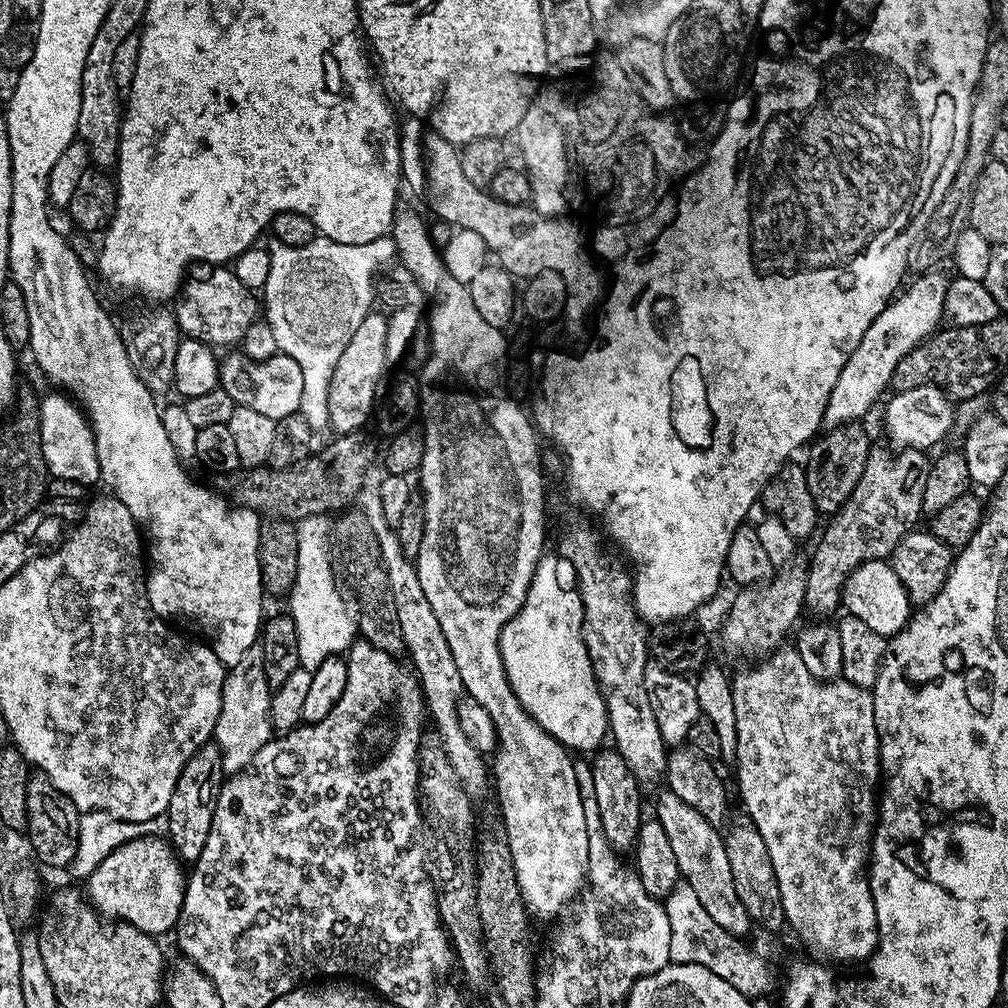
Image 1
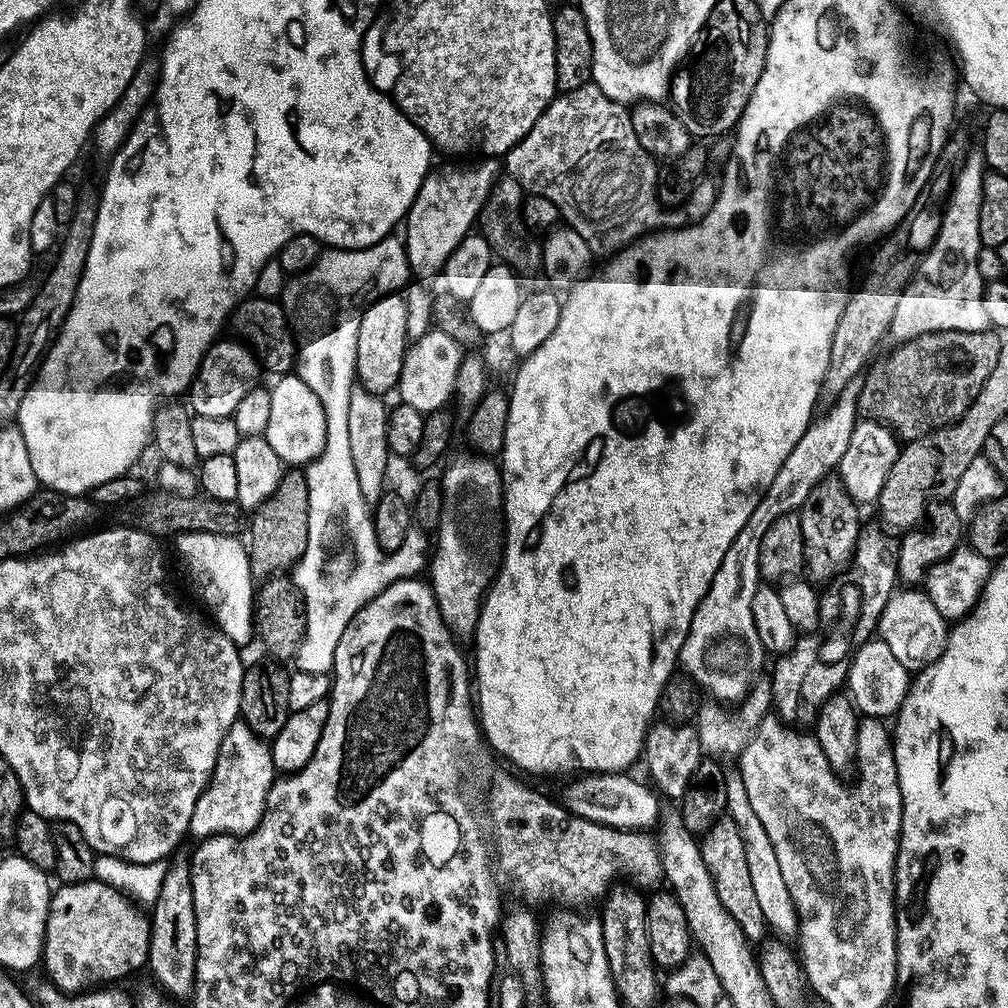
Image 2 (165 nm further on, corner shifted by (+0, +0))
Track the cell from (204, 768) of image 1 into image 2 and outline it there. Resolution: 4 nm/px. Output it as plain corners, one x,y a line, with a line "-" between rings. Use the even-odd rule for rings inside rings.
173,859
168,864
166,878
162,878
162,890
158,890
156,903
150,908
150,950
147,971
152,971
155,983
169,997
193,995
196,986
196,915
194,914
194,890
192,889
192,865
187,859

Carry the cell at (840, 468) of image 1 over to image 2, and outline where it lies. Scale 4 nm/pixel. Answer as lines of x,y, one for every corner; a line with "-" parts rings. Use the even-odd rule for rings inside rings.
829,474
810,490
806,502
798,513
802,522
804,539
804,559
807,579
813,585
824,586
835,581
840,573
852,562
852,552
862,531
860,512
855,500
844,490
844,483
835,475

